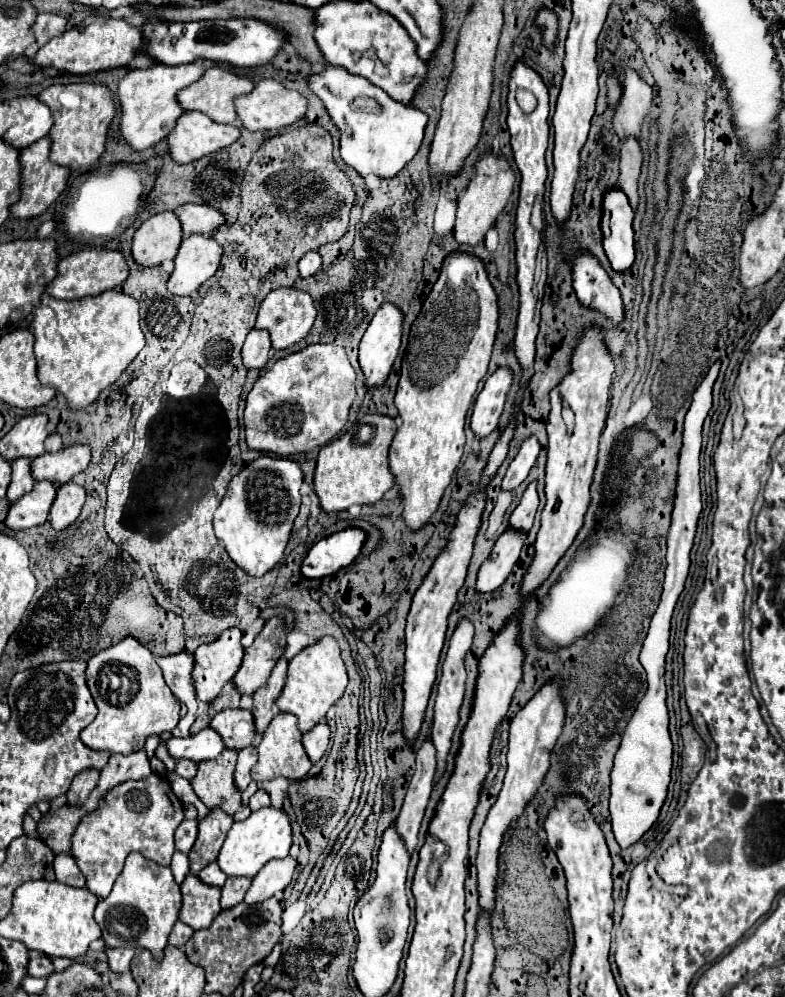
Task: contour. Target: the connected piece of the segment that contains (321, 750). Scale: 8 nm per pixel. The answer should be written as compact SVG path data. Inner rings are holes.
M321 721L319 725L315 725L311 731L307 731L303 735L303 747L313 763L317 763L325 755L327 745L329 745L329 737L331 737L331 731L329 731L327 721Z

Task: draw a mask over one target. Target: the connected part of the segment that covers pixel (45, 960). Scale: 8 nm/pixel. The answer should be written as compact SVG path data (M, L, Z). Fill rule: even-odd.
M39 957L39 959L29 959L29 975L31 977L43 977L47 979L49 975L53 975L53 963L49 957Z

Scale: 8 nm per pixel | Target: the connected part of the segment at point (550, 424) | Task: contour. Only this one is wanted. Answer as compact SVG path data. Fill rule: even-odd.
M589 329L589 333L583 335L583 339L577 343L577 349L573 351L571 361L573 361L573 373L569 373L563 379L563 383L551 391L551 413L547 421L549 447L547 447L547 469L545 469L547 505L541 513L541 529L535 541L535 557L527 573L523 575L519 587L523 597L531 597L551 575L559 559L565 555L565 551L571 547L577 533L581 531L585 513L591 503L591 483L597 467L599 441L607 419L609 385L613 381L615 365L605 345L601 343L601 333L597 329ZM565 403L575 413L575 433L571 437L567 437L561 417L561 407Z

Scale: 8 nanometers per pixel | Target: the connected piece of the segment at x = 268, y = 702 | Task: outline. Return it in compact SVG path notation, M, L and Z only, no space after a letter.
M283 651L283 657L277 661L277 665L273 667L271 671L271 677L267 681L267 685L263 685L261 689L257 689L253 693L253 715L255 715L255 727L257 727L257 733L261 735L265 731L265 727L271 723L273 719L273 713L271 713L271 707L275 703L275 699L281 695L283 691L283 685L285 685L285 679L287 679L287 657L285 657L285 651Z

